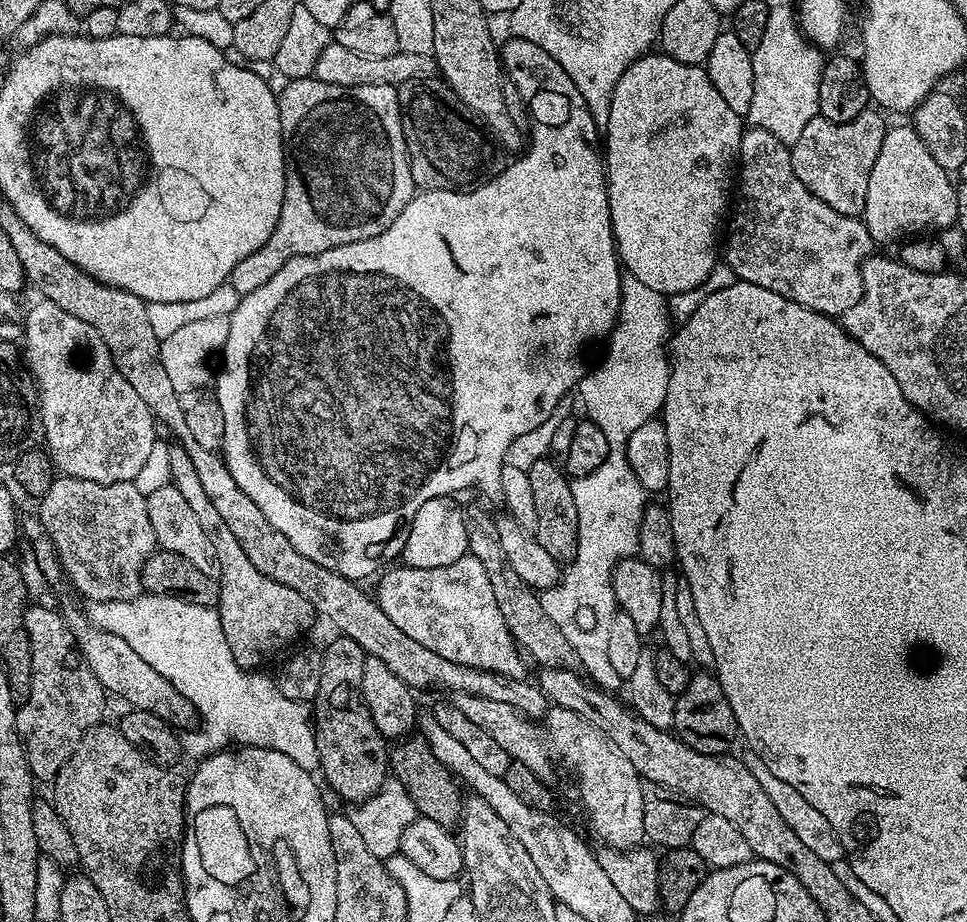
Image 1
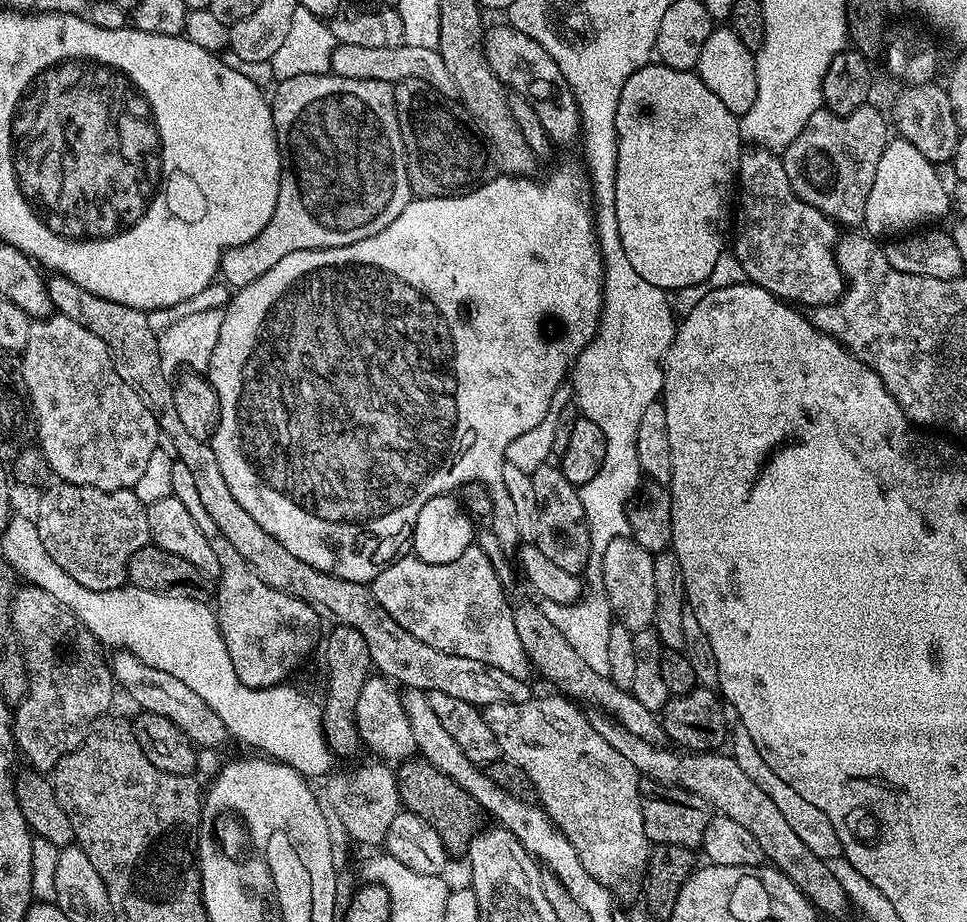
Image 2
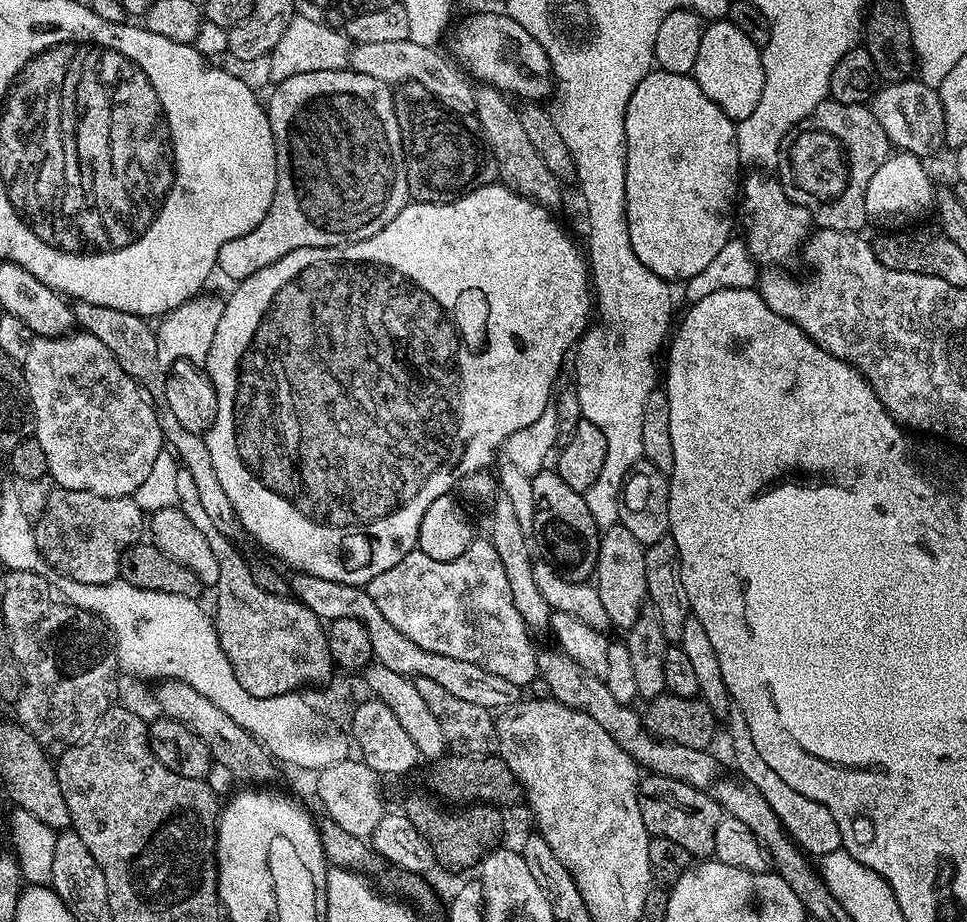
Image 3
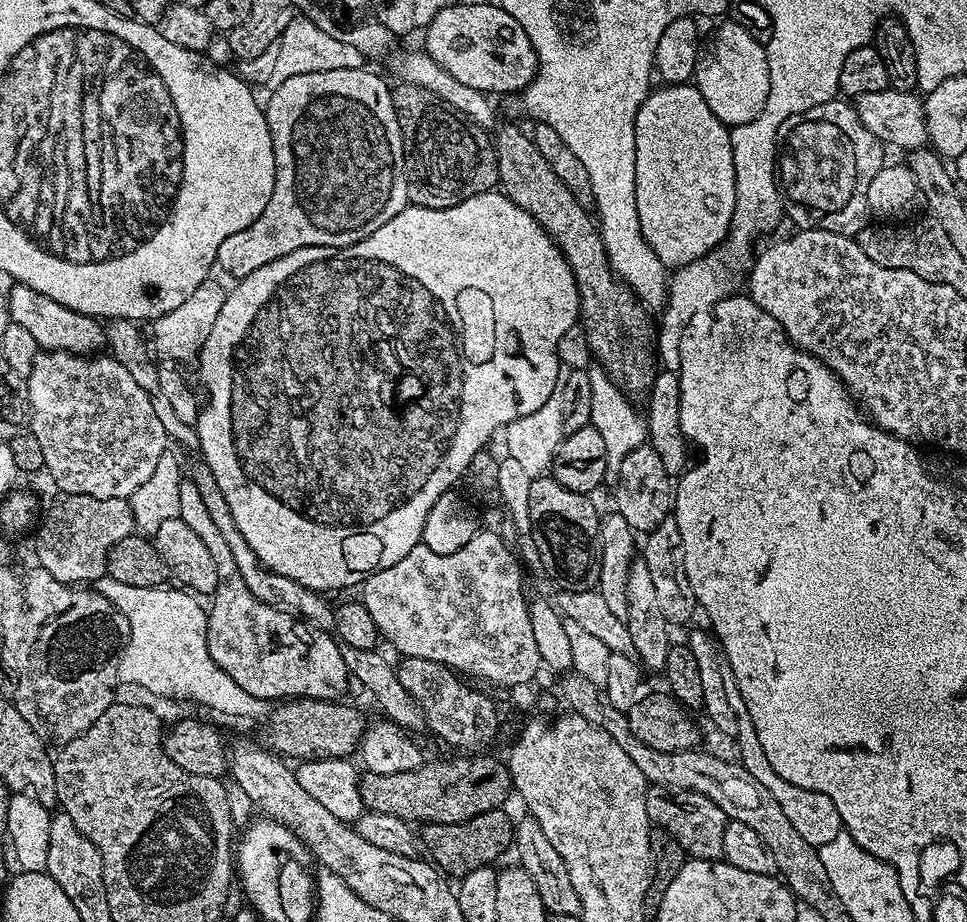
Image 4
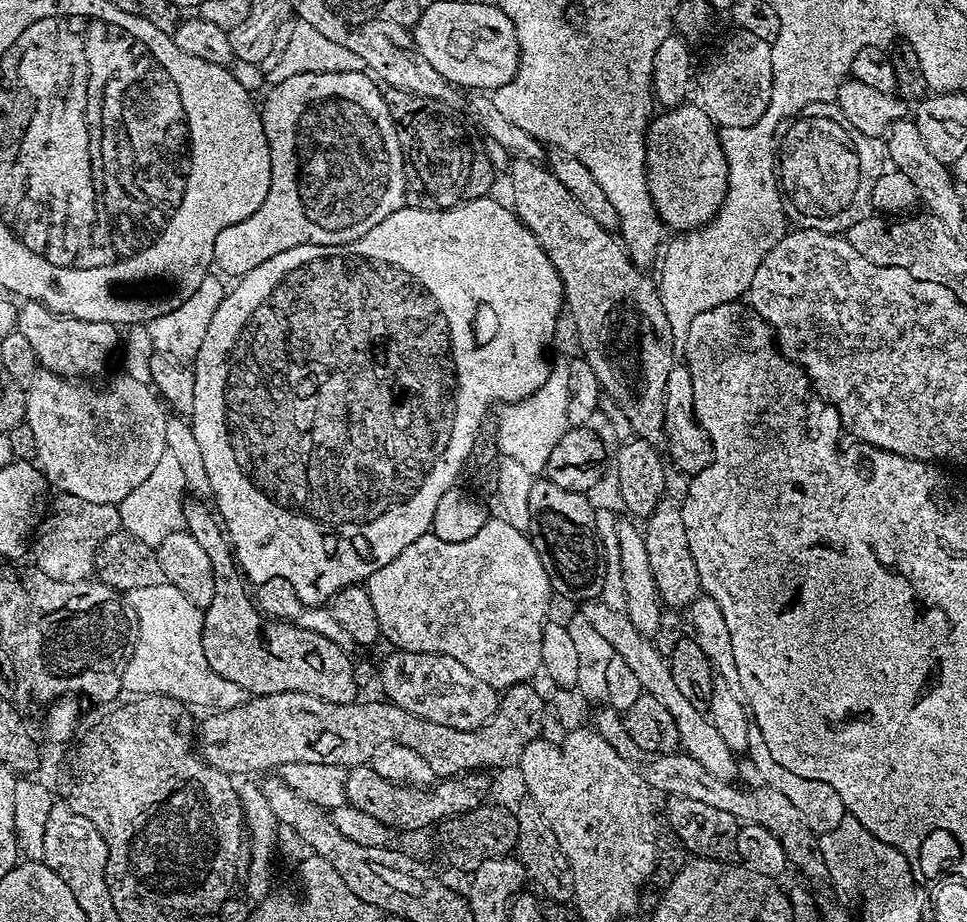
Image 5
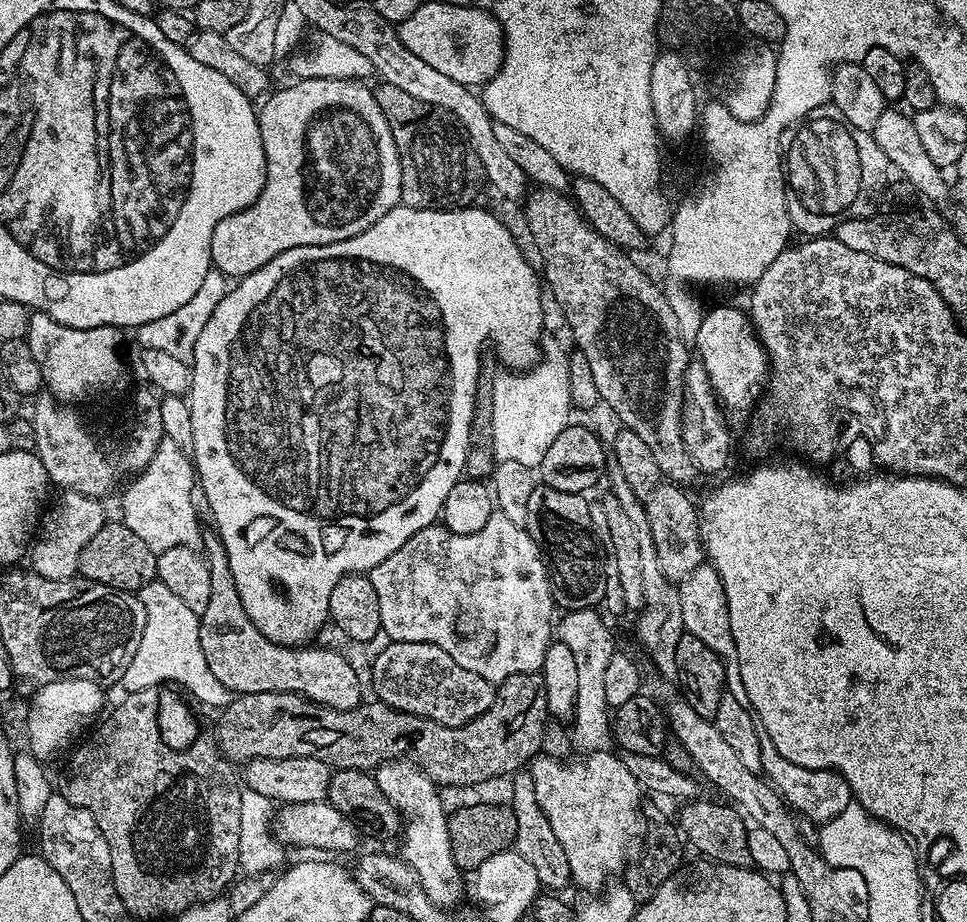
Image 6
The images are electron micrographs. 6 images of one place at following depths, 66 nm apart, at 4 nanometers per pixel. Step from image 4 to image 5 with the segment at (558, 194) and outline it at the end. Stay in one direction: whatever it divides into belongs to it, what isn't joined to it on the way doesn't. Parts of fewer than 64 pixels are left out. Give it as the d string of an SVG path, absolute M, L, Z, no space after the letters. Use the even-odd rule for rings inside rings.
M513 159L506 169L506 175L508 175L509 182L512 183L512 200L510 199L512 211L530 229L534 234L534 238L538 238L542 250L546 250L550 262L554 262L554 270L558 270L558 274L562 278L566 312L567 315L572 315L572 324L576 327L576 336L580 339L581 350L584 351L581 352L582 359L590 362L594 374L598 374L598 382L600 383L603 395L607 399L609 396L612 399L611 403L618 410L622 410L622 414L628 420L629 429L639 439L651 440L653 442L659 441L664 431L664 396L666 394L666 386L668 385L668 379L674 374L674 368L672 368L674 355L672 353L670 324L667 322L666 313L662 308L662 300L659 297L659 290L654 283L653 277L643 276L640 273L643 271L633 264L632 258L628 255L623 243L609 229L598 226L598 222L594 222L594 218L590 218L590 214L586 214L586 210L582 210L582 206L578 206L578 202L574 202L570 190L566 190L566 186L562 186L562 182L558 182L558 178L554 178L551 168L534 160Z

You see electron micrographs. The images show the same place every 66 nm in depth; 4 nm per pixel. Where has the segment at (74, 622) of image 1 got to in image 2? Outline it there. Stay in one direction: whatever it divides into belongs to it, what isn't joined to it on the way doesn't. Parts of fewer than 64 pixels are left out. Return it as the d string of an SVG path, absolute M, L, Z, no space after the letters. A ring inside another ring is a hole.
M117 649L110 658L113 681L138 704L141 711L159 714L174 722L183 733L191 738L193 745L204 748L216 748L227 742L228 735L222 720L205 701L186 682L179 681L169 671L158 670L142 662L134 653Z

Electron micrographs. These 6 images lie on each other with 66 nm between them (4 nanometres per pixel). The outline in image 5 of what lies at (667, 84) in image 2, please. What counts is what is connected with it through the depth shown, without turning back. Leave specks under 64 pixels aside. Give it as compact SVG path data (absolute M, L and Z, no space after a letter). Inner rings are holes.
M685 102L661 112L664 112L661 116L656 114L651 117L644 137L648 190L656 213L660 216L661 225L665 229L676 228L674 230L677 233L685 233L711 223L720 212L722 202L728 197L726 154L722 150L718 125L710 119L699 103Z

